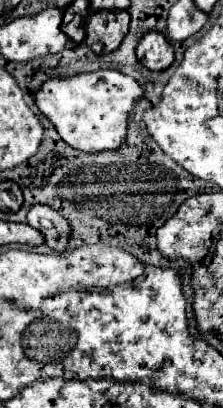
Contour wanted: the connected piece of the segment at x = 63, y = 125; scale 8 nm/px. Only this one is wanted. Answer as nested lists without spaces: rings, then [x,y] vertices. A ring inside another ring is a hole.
[[[94,70],[86,74],[68,76],[68,78],[46,80],[36,92],[36,106],[54,124],[54,128],[58,130],[60,138],[66,144],[82,152],[102,152],[102,150],[114,150],[122,144],[128,130],[128,116],[138,98],[142,98],[142,86],[134,78],[118,70]]]

